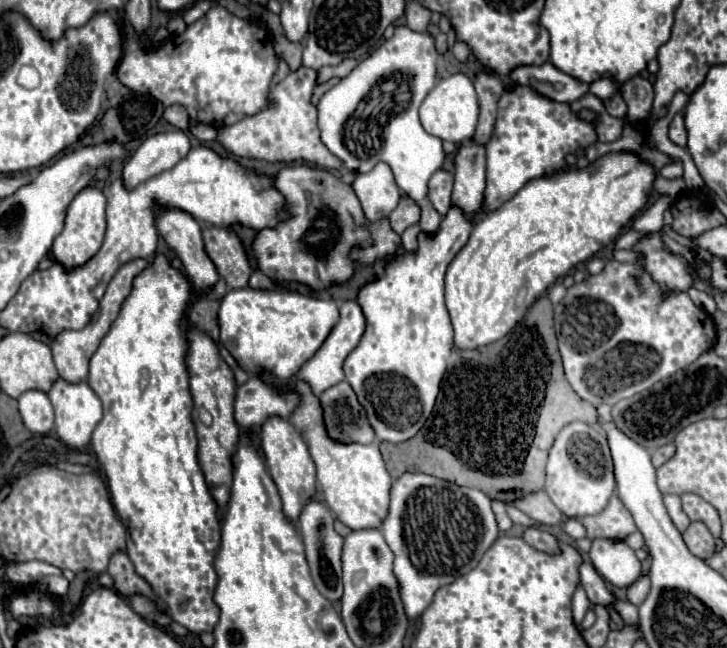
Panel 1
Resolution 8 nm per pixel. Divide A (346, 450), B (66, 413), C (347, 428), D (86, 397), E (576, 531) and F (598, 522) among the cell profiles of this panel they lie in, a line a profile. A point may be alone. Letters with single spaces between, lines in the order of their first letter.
A
B D
C
E
F

